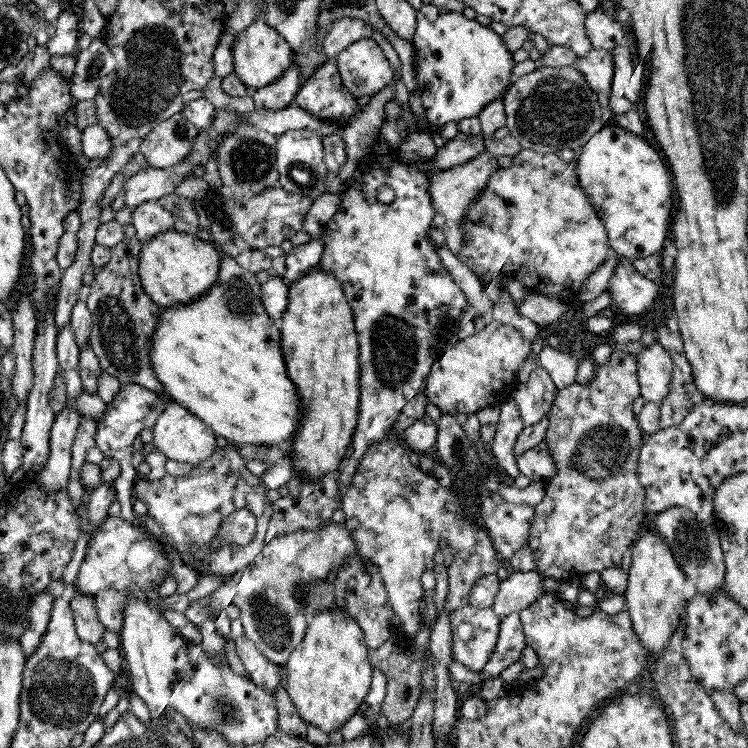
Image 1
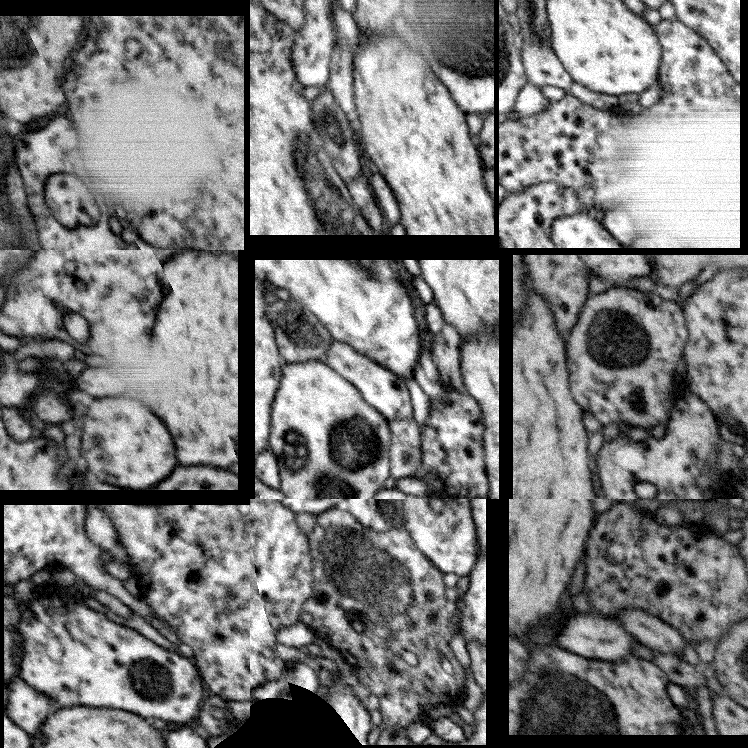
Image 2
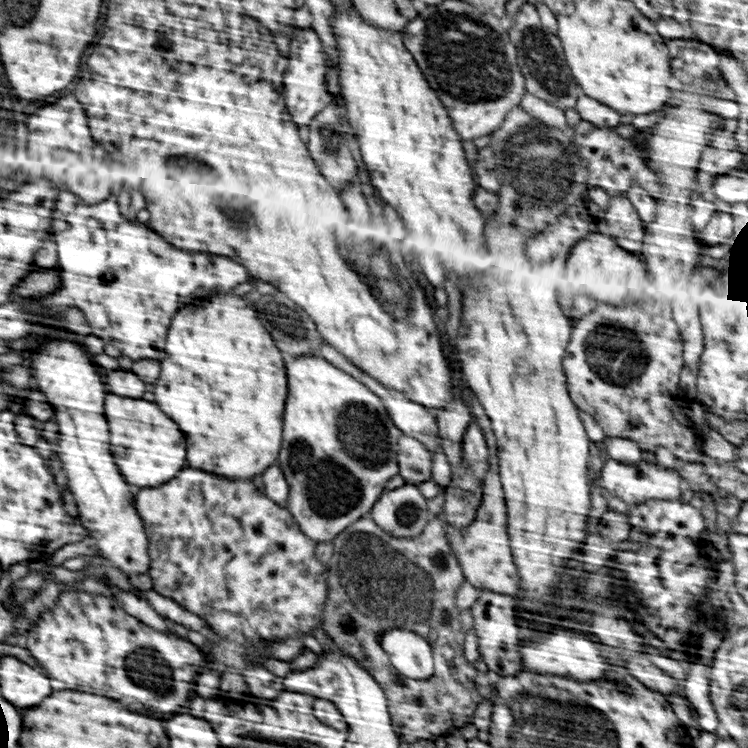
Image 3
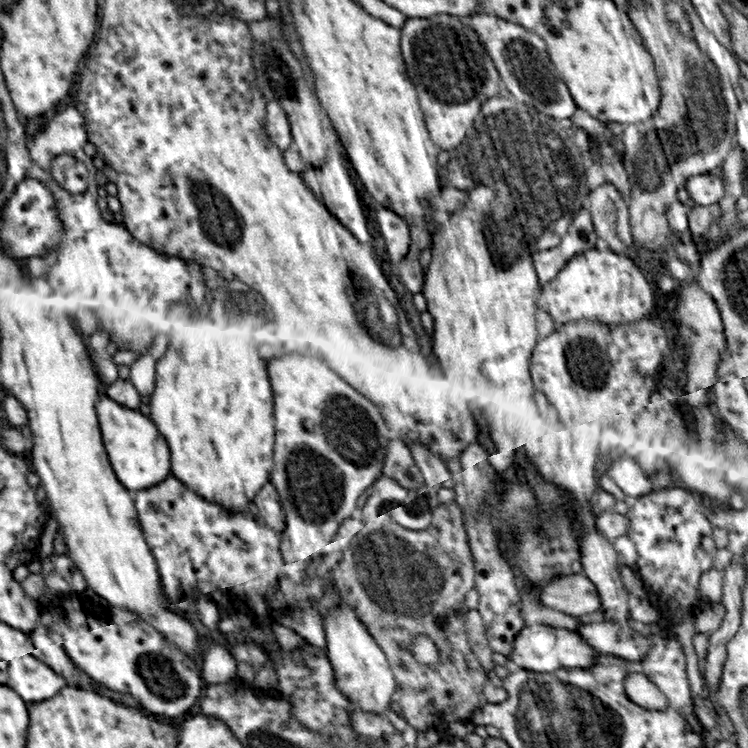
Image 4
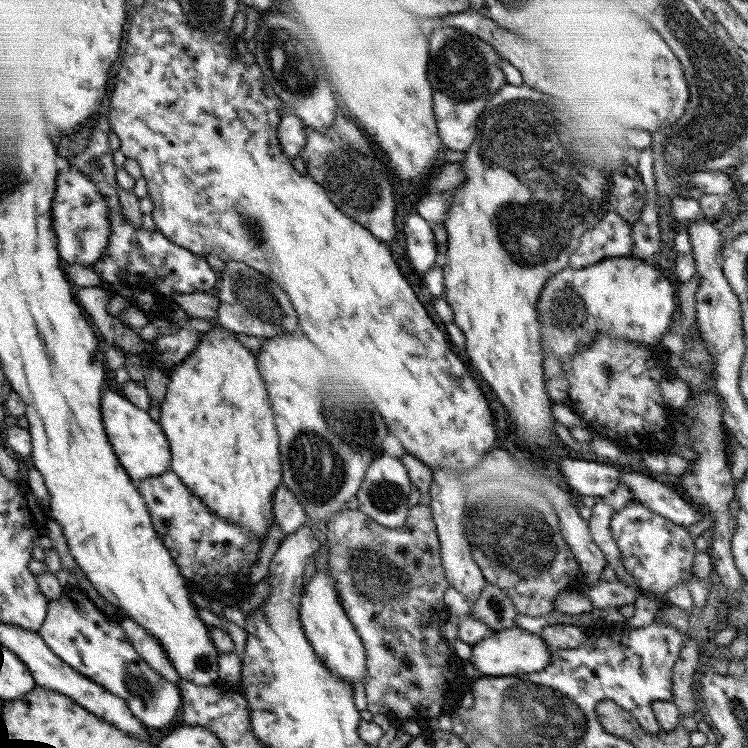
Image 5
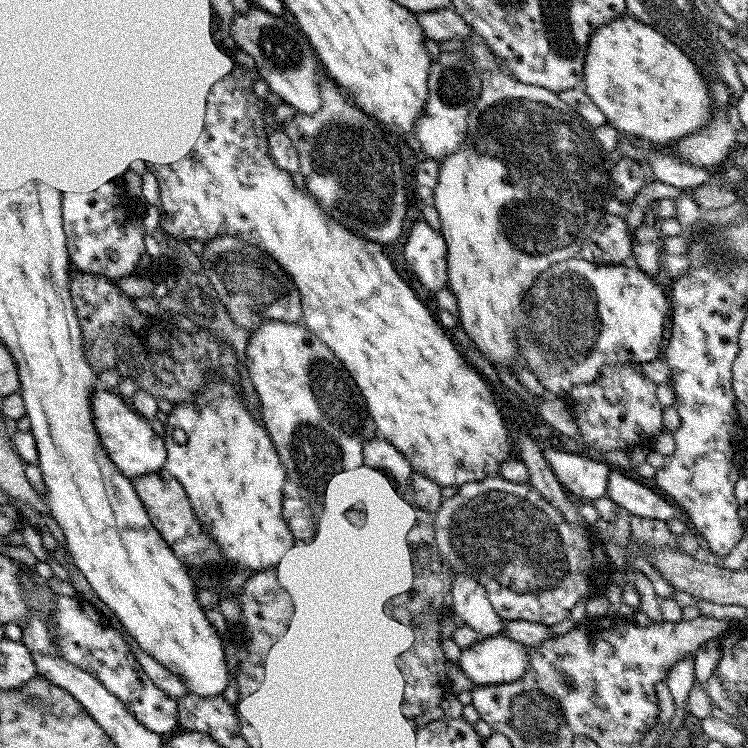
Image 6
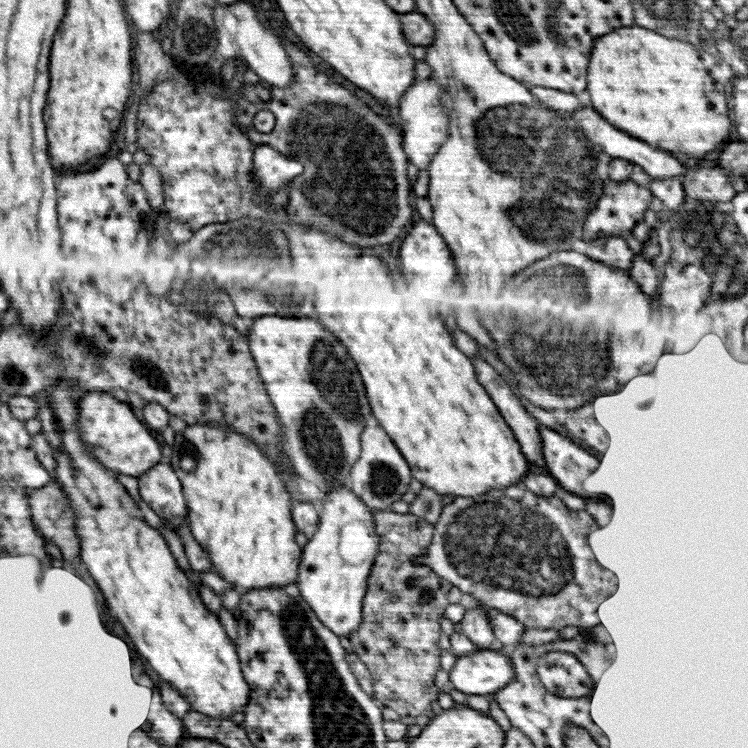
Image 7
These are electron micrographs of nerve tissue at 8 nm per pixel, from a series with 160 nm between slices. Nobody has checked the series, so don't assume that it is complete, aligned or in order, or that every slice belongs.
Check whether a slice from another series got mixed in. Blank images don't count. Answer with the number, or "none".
1

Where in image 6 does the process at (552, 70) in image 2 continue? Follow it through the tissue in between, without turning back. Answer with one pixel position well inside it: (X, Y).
(443, 24)

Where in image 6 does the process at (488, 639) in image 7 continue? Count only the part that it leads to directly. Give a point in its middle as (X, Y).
(471, 604)

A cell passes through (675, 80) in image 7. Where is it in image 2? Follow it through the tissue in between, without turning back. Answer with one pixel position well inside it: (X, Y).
(604, 46)

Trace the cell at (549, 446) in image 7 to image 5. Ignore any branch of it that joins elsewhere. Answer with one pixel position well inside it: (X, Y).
(589, 479)

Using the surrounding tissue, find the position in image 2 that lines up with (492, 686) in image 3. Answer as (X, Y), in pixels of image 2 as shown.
(467, 670)

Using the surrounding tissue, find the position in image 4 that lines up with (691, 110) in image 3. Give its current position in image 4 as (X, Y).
(677, 113)

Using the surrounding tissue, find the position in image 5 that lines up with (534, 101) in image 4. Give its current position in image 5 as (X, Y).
(555, 99)

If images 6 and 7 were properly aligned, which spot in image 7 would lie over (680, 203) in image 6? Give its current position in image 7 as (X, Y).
(675, 202)

